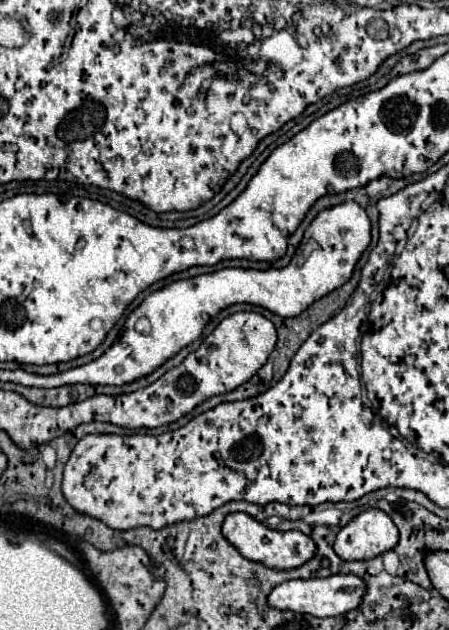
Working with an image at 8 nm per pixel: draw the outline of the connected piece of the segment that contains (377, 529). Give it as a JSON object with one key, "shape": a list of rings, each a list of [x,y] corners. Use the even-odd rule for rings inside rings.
{"shape":[[[367,510],[343,526],[335,540],[335,552],[341,560],[371,560],[393,550],[399,542],[399,530],[383,510]]]}

